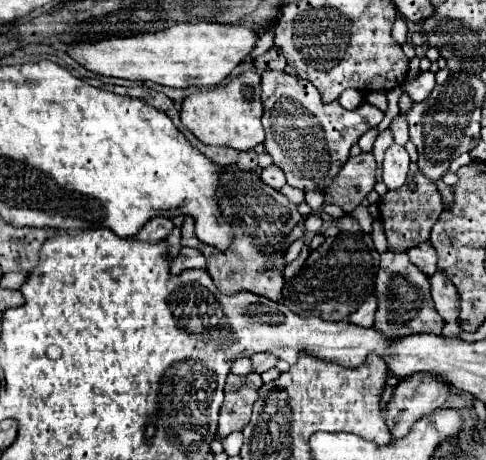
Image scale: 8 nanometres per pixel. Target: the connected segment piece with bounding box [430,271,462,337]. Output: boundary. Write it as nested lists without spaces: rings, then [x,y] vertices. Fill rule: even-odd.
[[[436,273],[430,279],[432,285],[432,299],[436,303],[436,311],[440,313],[440,317],[444,319],[444,331],[442,337],[456,337],[462,333],[460,323],[458,323],[458,293],[454,289],[454,285],[450,283],[450,279],[444,273]]]

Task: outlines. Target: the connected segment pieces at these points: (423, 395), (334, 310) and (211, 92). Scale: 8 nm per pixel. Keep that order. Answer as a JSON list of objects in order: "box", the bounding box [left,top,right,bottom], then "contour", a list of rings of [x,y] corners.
[{"box":[384,375,448,439],"contour":[[[414,375],[406,381],[400,381],[400,385],[394,389],[394,395],[392,399],[388,401],[388,405],[384,407],[384,419],[386,419],[386,425],[392,433],[394,439],[400,439],[400,437],[406,437],[414,425],[414,421],[418,421],[420,417],[424,415],[430,415],[432,411],[440,409],[444,405],[444,401],[448,399],[448,385],[438,381],[436,377],[432,375]]]},{"box":[282,231,380,321],"contour":[[[342,231],[336,237],[328,237],[318,249],[310,253],[306,263],[302,265],[302,273],[292,277],[290,281],[284,283],[282,289],[282,303],[294,311],[300,317],[322,317],[326,321],[342,321],[350,313],[354,313],[370,295],[374,295],[374,283],[376,283],[376,273],[378,273],[378,261],[380,253],[374,249],[372,237],[366,233],[348,233]]]},{"box":[180,71,264,151],"contour":[[[248,71],[234,77],[228,85],[202,89],[188,95],[182,103],[180,119],[184,127],[188,127],[206,145],[224,145],[236,151],[248,151],[264,141],[264,129],[260,123],[262,113],[264,105],[260,99],[260,75]]]}]

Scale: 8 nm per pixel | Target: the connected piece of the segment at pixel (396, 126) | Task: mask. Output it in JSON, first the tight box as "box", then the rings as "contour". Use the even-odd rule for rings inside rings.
{"box":[390,117,408,145],"contour":[[[396,117],[396,119],[390,123],[390,129],[392,129],[392,133],[394,133],[394,141],[396,141],[396,143],[404,145],[404,143],[408,141],[408,125],[406,125],[404,119],[398,119],[398,117]]]}

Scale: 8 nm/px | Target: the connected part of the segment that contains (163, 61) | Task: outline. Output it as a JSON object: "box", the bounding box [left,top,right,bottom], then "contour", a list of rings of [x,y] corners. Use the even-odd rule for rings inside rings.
{"box":[66,23,258,87],"contour":[[[176,23],[156,33],[142,33],[134,37],[104,39],[98,43],[76,43],[66,53],[84,69],[130,81],[152,81],[166,87],[214,87],[222,83],[232,69],[248,57],[256,45],[258,35],[242,25],[218,23]]]}

